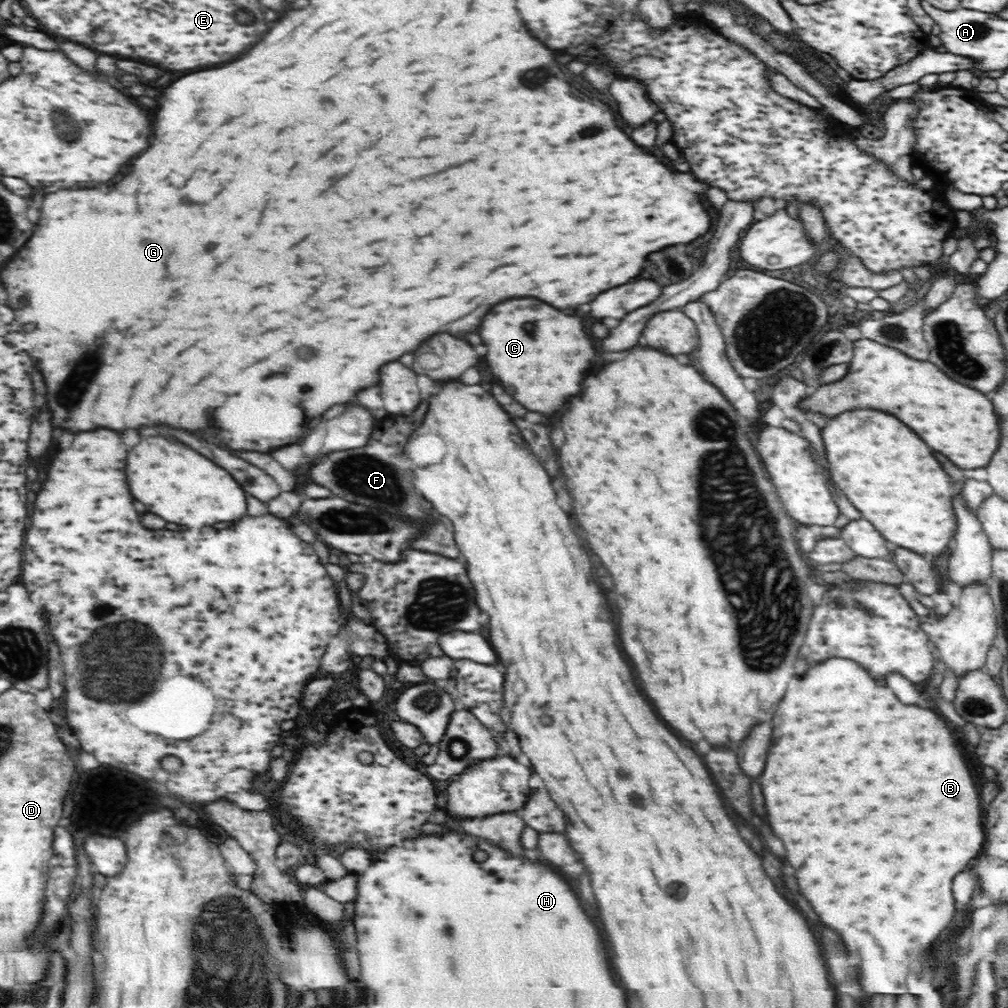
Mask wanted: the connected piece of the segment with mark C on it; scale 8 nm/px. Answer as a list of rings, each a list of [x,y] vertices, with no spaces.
[[[520,298],[510,300],[504,304],[498,304],[490,310],[490,314],[484,318],[484,324],[480,328],[480,336],[484,344],[488,346],[488,366],[492,372],[500,378],[500,382],[506,386],[508,392],[528,410],[538,414],[556,414],[564,406],[568,406],[570,400],[580,392],[580,386],[584,386],[586,376],[594,368],[594,360],[598,356],[598,350],[586,332],[586,326],[580,318],[572,318],[562,314],[560,310],[536,300],[536,298]]]

